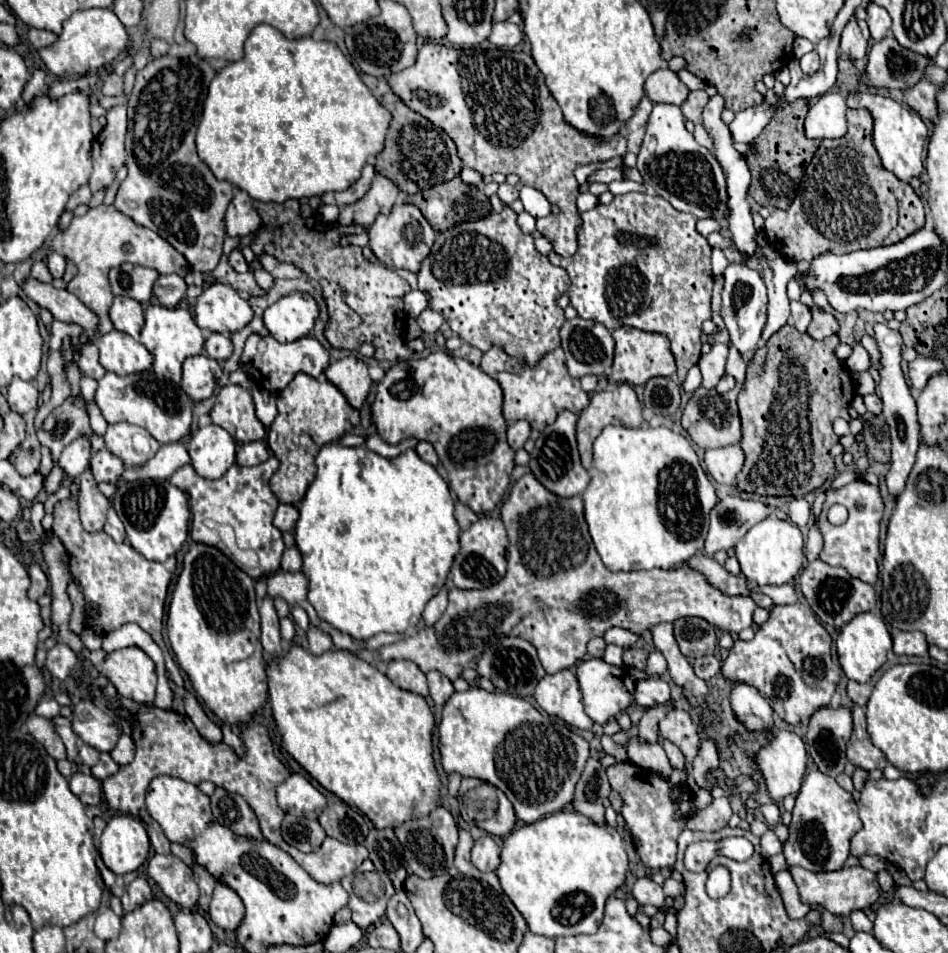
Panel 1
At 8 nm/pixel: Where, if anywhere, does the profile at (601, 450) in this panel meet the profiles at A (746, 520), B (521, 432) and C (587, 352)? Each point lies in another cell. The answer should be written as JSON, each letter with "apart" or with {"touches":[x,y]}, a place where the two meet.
{"A":{"touches":[708,523]},"B":"apart","C":"apart"}

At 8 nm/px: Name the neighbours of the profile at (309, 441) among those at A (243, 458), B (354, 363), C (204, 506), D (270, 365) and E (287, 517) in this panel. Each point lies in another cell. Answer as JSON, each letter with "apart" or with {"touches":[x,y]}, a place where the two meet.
{"A":{"touches":[268,447]},"B":{"touches":[341,393]},"C":{"touches":[271,478]},"D":{"touches":[293,378]},"E":{"touches":[288,503]}}

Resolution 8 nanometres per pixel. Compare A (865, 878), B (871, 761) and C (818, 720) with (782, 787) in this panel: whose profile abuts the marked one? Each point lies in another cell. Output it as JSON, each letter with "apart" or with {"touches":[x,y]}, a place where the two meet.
{"A":"apart","B":"apart","C":{"touches":[805,747]}}

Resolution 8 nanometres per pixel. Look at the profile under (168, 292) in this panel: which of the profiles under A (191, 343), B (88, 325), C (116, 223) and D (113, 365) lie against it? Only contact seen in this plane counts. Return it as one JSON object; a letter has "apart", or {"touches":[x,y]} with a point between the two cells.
{"A":{"touches":[165,306]},"B":"apart","C":{"touches":[173,273]},"D":"apart"}

